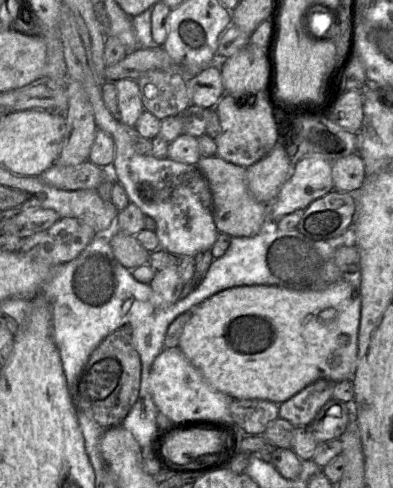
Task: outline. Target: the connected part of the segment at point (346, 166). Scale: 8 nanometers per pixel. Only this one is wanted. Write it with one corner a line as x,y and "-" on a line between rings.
358,153
332,162
333,184
337,191
356,192
362,186
365,177
365,164

